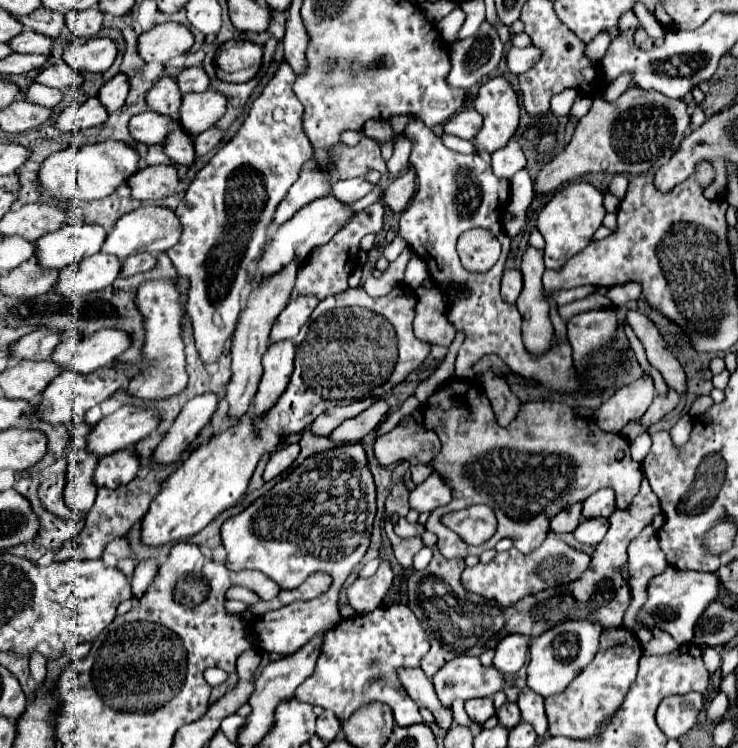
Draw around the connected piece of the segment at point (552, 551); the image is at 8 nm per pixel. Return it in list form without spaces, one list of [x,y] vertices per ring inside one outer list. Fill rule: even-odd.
[[[548,535],[544,539],[544,543],[530,555],[522,555],[520,551],[516,551],[512,547],[504,553],[496,553],[496,557],[486,565],[478,563],[474,567],[466,567],[462,573],[462,585],[468,591],[478,593],[486,599],[494,599],[506,607],[506,605],[514,605],[524,595],[534,595],[534,593],[538,593],[542,589],[550,589],[554,585],[568,585],[568,583],[580,579],[580,575],[586,569],[590,569],[590,555],[570,547],[560,537]]]

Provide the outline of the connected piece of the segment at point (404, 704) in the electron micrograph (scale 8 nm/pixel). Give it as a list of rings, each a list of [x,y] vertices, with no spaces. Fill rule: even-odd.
[[[394,603],[388,607],[380,605],[368,615],[356,613],[350,617],[350,621],[340,621],[336,627],[326,631],[316,669],[304,683],[298,685],[296,699],[334,711],[342,723],[358,707],[368,705],[370,701],[388,703],[394,711],[394,721],[400,727],[422,723],[418,705],[404,693],[396,677],[396,667],[418,665],[428,653],[428,647],[430,643],[426,641],[424,629],[404,603]]]

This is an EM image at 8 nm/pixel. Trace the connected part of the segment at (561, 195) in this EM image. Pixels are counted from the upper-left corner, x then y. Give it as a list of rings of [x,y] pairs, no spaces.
[[[572,183],[554,191],[552,199],[538,213],[538,231],[546,241],[544,263],[548,269],[560,269],[572,255],[580,253],[590,241],[606,215],[602,193],[590,183]]]

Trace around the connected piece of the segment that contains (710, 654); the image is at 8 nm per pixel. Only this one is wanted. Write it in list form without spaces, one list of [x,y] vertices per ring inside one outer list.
[[[714,647],[704,649],[704,663],[706,663],[706,669],[710,673],[714,673],[720,667],[720,655],[718,655],[718,651]]]

